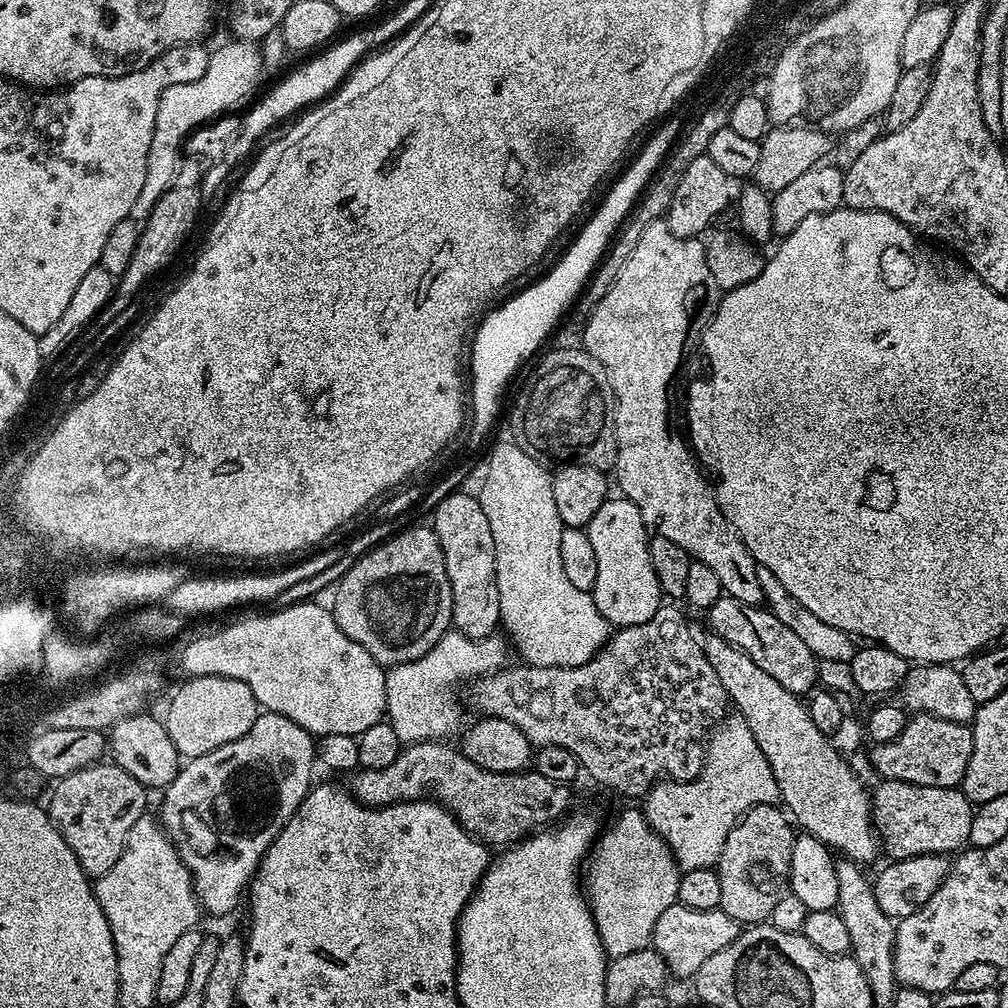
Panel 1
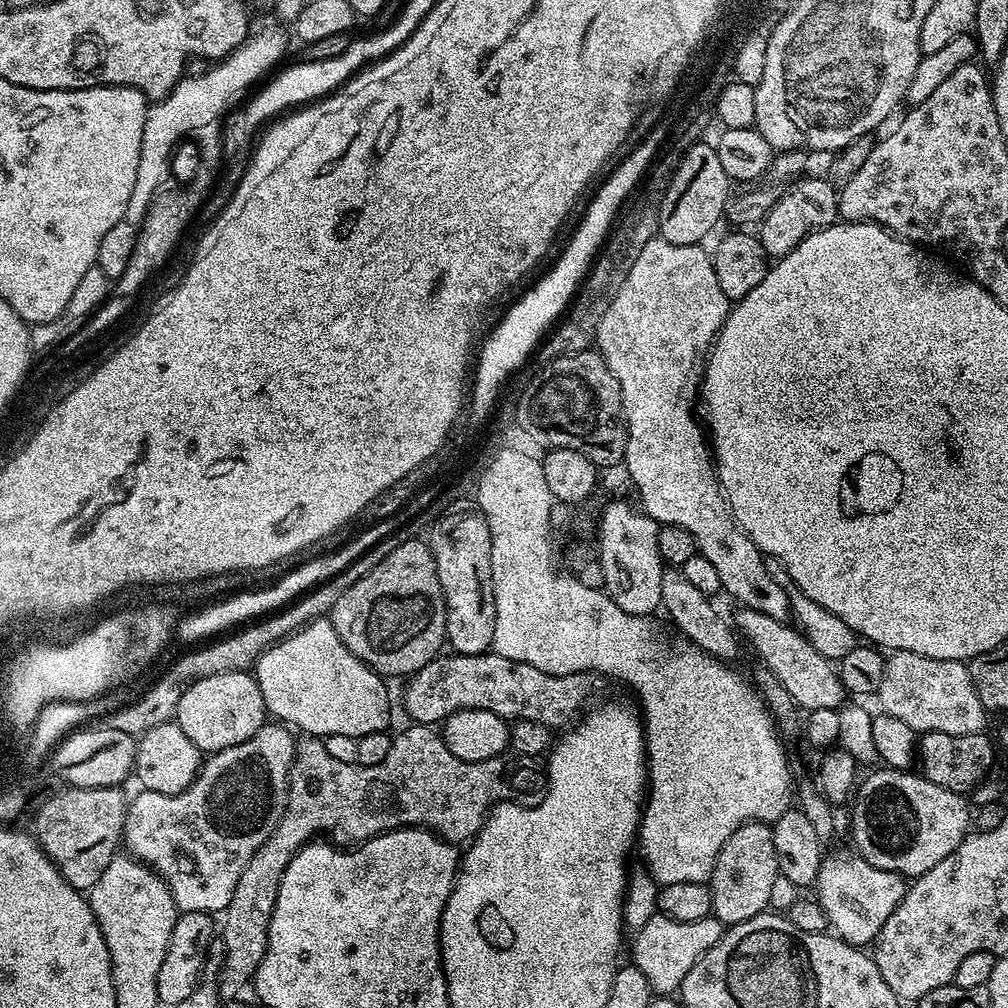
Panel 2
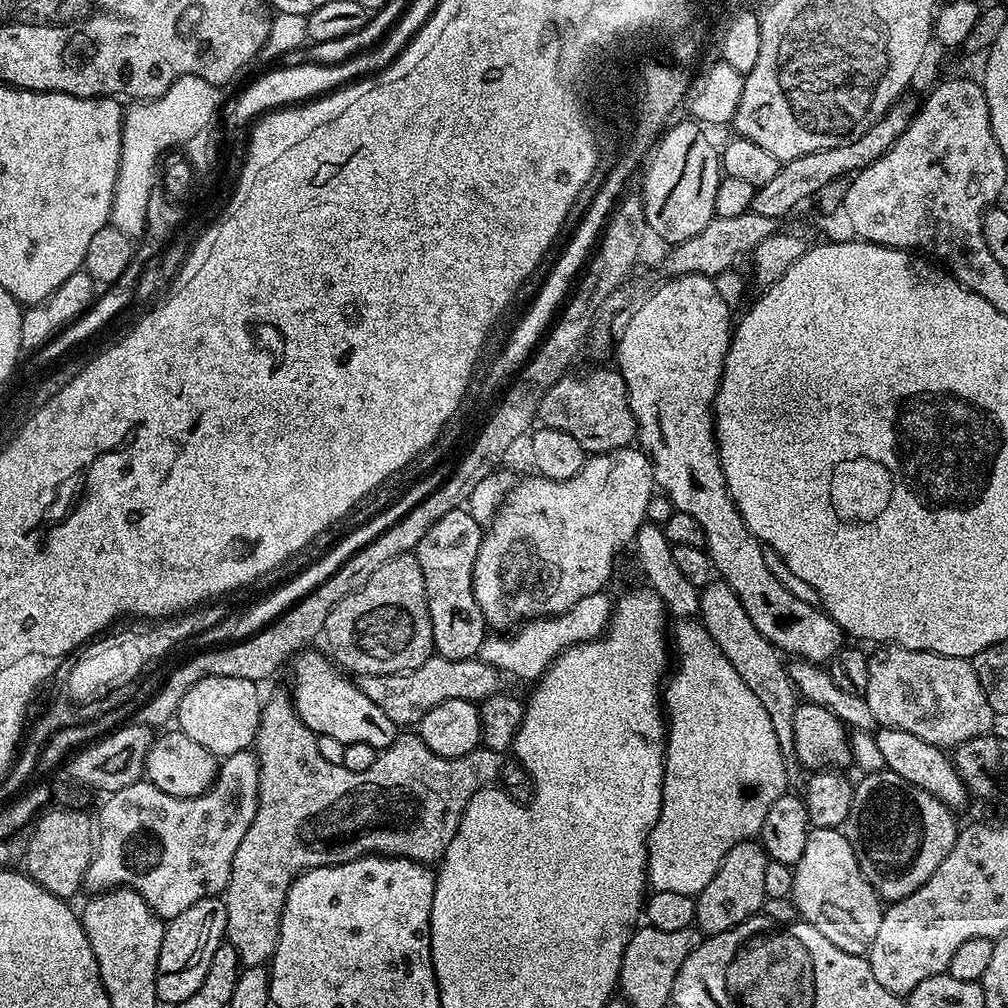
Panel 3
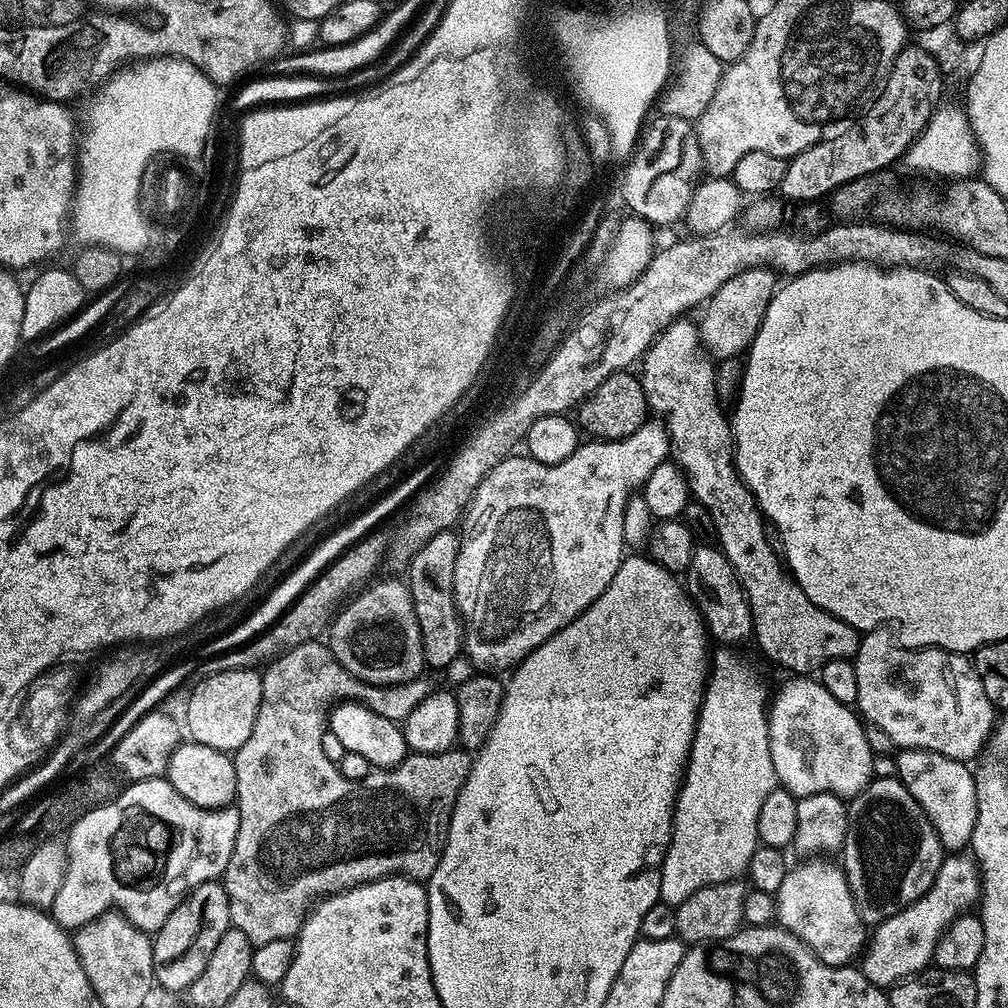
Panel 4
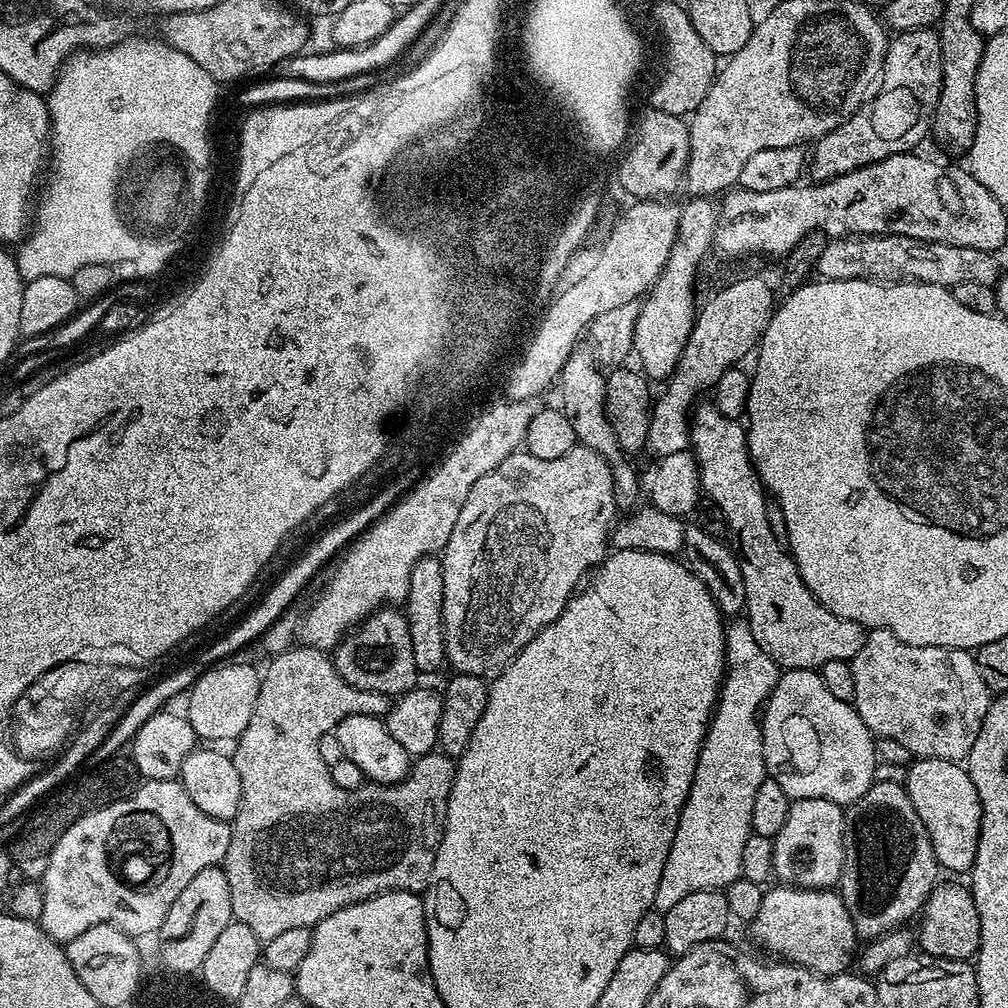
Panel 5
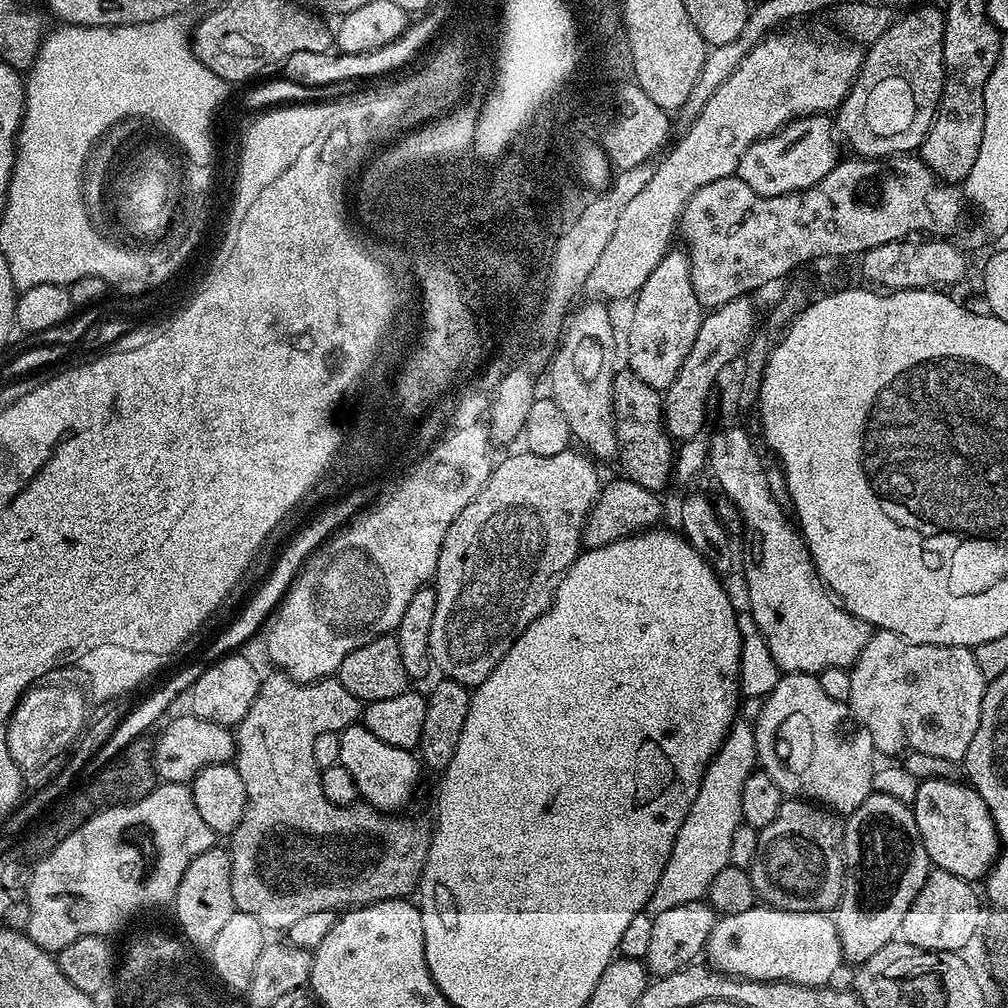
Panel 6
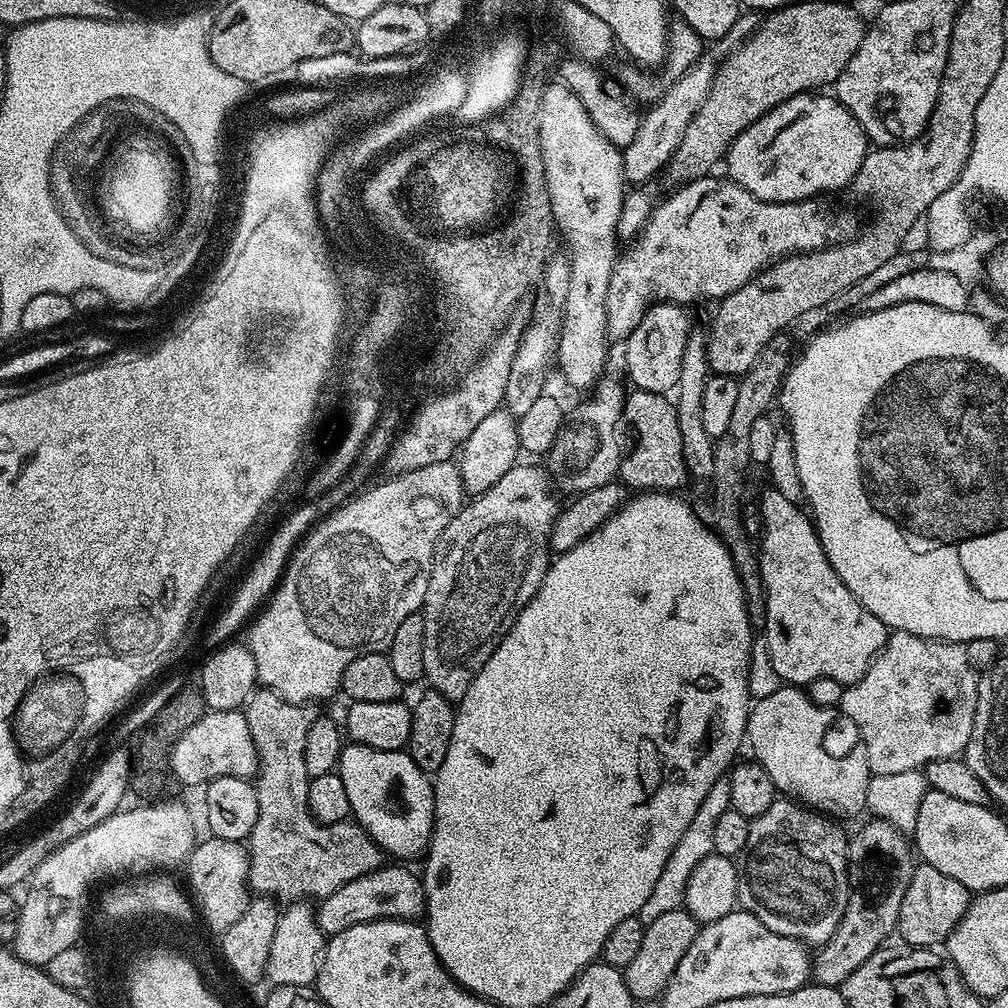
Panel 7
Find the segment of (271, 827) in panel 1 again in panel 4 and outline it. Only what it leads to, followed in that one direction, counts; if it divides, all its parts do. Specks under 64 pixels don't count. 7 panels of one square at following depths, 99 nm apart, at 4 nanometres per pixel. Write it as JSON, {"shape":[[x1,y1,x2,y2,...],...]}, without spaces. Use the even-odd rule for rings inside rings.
{"shape":[[166,778,138,780,129,783,127,787,128,789,125,790,124,788,108,804,90,810,89,813,67,829,68,869,66,870,66,878,62,882,62,890,58,890,58,898,54,898,50,909,52,919,57,920,66,930,81,928,83,924,98,918,102,913,116,909,121,910,124,916,132,924,142,929,143,932,155,934,162,926,162,922,166,922,166,918,170,918,170,914,174,914,176,907,188,897,188,893,193,892,195,888,202,886,206,882,220,880,230,862,230,854,234,850,234,838,238,838,238,822,240,821,240,811,235,806,224,808,199,808,194,806,186,798,182,798,182,794,178,794,178,790,174,790,174,786]]}

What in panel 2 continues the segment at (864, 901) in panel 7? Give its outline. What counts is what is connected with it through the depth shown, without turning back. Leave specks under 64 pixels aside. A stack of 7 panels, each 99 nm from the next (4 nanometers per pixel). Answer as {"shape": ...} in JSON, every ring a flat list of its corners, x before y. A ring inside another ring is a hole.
{"shape":[[885,767,884,772,872,772,868,777,859,781,858,787,854,792,854,799,851,801,852,804,852,840,856,843,855,851,861,856,866,862,870,862,870,866,874,866,878,870,886,870,887,872,893,872,899,876,905,878,915,878,926,874,926,870,930,870,930,866,938,866,938,862,942,862,942,858,946,858,946,854,954,854,954,850,964,841,964,837,968,835,970,831,970,825,973,823,974,816,968,813,968,804,963,795,954,790,946,790,946,786,937,786,936,783,930,782,916,770,901,770,898,768]]}

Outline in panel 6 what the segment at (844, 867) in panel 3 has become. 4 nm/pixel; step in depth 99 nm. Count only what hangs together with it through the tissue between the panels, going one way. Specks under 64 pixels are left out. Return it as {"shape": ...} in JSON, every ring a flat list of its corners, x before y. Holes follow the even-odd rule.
{"shape":[[767,906,720,916,714,930,710,930,706,960,720,974,742,980,786,980,807,988,831,985,840,964,845,963,836,921,831,915,787,912]]}

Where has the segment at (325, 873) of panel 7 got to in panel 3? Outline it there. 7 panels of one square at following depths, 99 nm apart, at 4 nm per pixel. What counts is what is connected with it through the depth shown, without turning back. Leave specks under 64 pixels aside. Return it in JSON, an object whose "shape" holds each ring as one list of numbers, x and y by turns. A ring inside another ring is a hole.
{"shape":[[433,654,429,660,422,662,422,666,409,672,386,674,385,676,382,674,356,676,354,682,362,690,362,694,377,701,380,707,386,710,386,696,441,696,444,700,462,698,479,702,501,691,500,680,502,681,501,673,479,658,451,660],[287,691,276,692,269,700,267,697,263,701,260,709,260,725,256,731,256,743,254,745,256,761,260,764,260,789,256,795,256,813,254,814,254,822,250,822,246,834,242,834,242,842,238,842,238,850,234,850,234,862,230,866,228,886,222,893,222,899,226,906,226,940,227,943,234,946,234,950,238,954,241,965,244,968,259,968,271,961,274,950,278,946,286,894,293,882,302,873,310,868,321,868,331,864,345,864,351,860,356,860,360,856,373,854,407,856,417,860,420,864,435,865,444,857,446,846,450,846,450,842,456,836,456,831,460,828,460,816,466,810,470,798,474,798,474,794,480,789,489,787,495,781,492,779,500,772,501,757,499,755,489,754,484,750,477,750,466,754,462,758,442,758,438,754,434,754,434,750,430,750,430,746,426,746,426,742,422,742,422,738,415,731,408,732,405,736,404,733,397,735,392,747,383,749,377,755,374,766,370,766,370,770,358,770,355,772,354,770,346,770,344,764,326,762,326,758,322,758,322,754,318,751,316,737,316,733,310,731,306,726,306,722,302,722,302,718,296,713,296,706,293,704,291,695]]}

